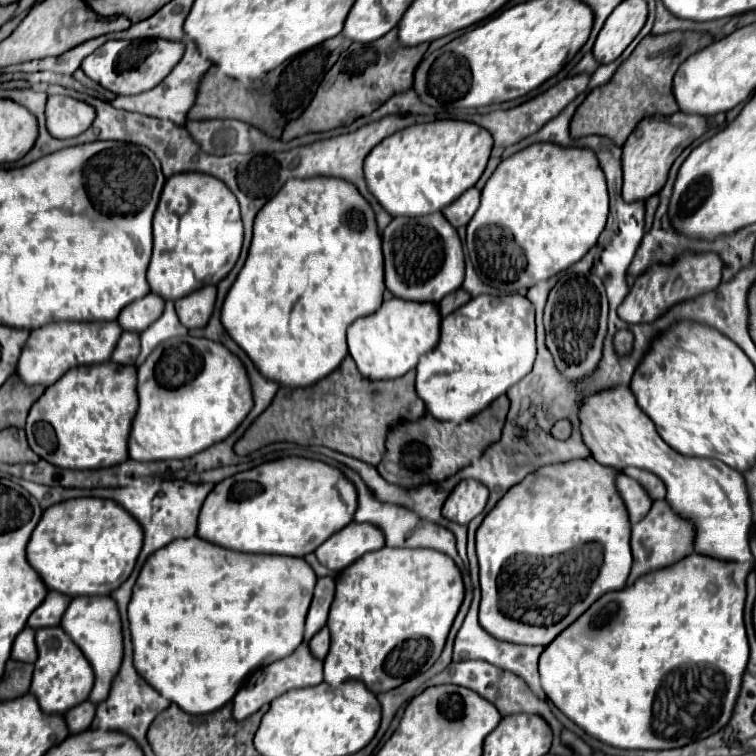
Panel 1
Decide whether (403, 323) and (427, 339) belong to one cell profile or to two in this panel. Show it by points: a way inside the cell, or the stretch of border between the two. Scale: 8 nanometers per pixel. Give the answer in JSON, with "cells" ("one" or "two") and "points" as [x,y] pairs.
{"cells":"one","points":[[413,332]]}

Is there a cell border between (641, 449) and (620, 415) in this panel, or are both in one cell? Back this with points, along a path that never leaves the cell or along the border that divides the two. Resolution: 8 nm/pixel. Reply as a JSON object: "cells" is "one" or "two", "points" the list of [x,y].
{"cells":"one","points":[[638,449]]}

